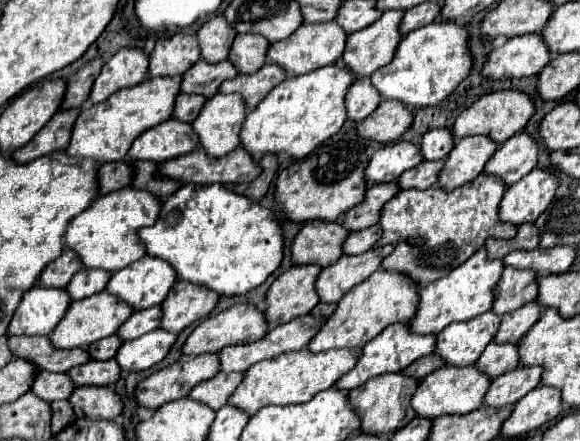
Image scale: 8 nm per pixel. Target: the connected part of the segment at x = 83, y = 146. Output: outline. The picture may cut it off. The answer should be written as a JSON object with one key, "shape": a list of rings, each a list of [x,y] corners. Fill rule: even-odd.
{"shape":[[[182,77],[144,79],[142,83],[128,87],[128,89],[120,89],[110,99],[84,109],[72,127],[72,139],[70,139],[66,153],[72,157],[92,159],[96,163],[122,161],[126,157],[132,141],[146,129],[150,129],[170,117],[184,121],[184,123],[192,123],[206,99],[198,97],[198,95],[180,93],[180,81],[182,81]],[[174,97],[176,97],[176,103],[174,103]]]}

